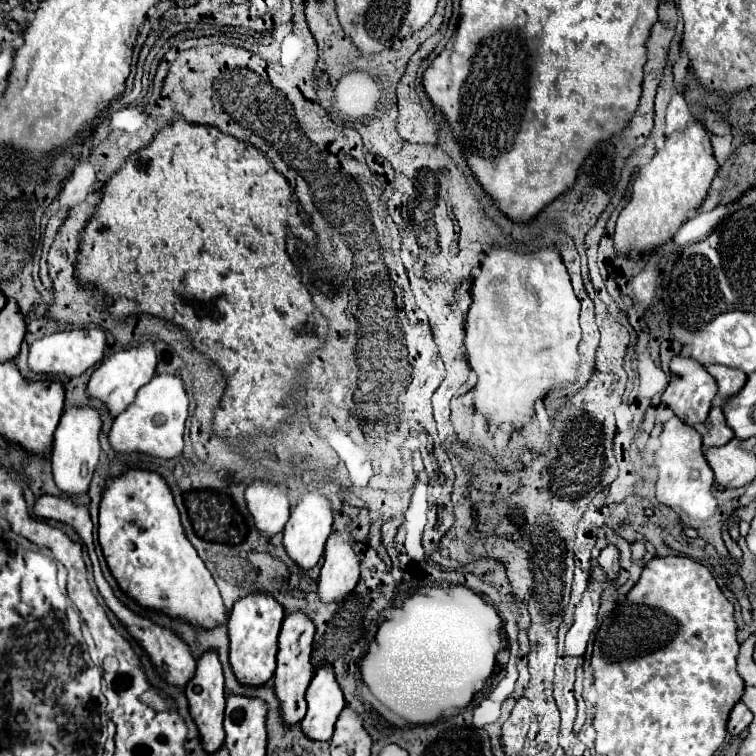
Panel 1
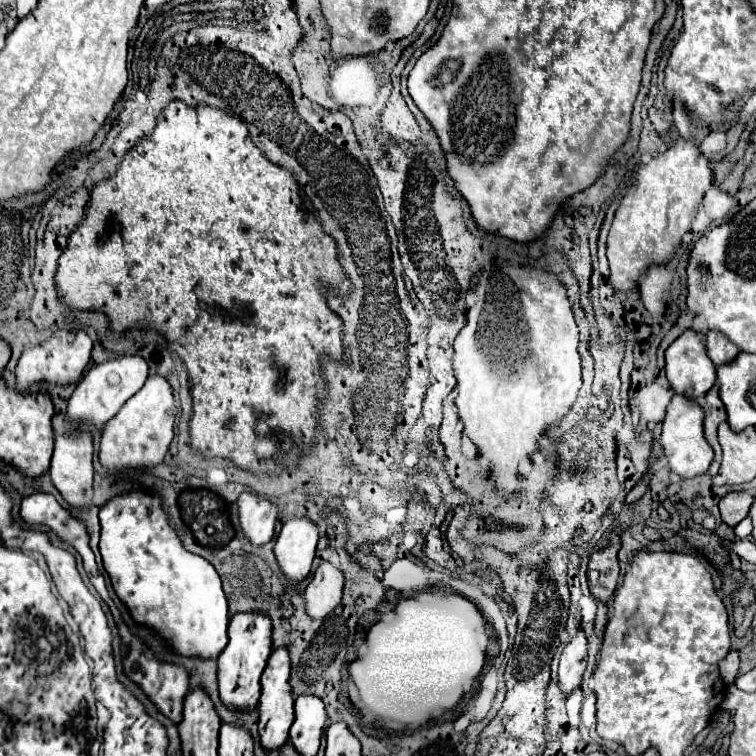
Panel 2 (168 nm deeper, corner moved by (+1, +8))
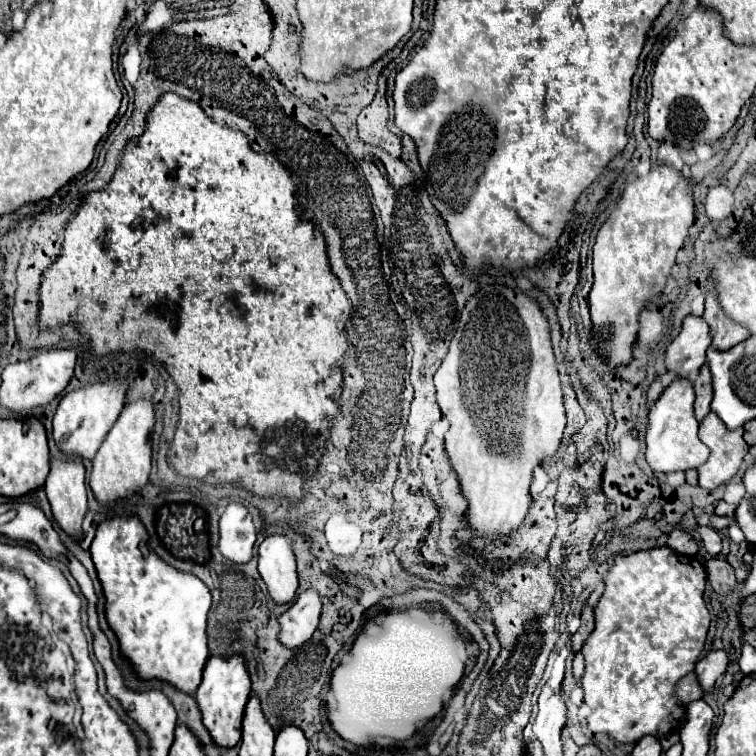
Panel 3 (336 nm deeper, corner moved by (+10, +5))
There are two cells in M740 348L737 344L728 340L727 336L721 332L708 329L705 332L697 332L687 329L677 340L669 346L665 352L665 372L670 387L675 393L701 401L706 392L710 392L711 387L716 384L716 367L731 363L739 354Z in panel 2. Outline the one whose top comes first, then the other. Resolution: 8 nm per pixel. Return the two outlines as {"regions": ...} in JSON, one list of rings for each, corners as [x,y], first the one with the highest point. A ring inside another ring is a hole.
{"regions":[[[[687,329],[665,352],[665,372],[670,387],[675,393],[696,401],[701,401],[702,397],[705,397],[705,393],[710,392],[711,387],[716,384],[717,378],[716,366],[711,363],[711,359],[708,359],[705,341],[706,333],[704,331],[697,332]]],[[[712,329],[706,330],[705,333],[708,359],[711,359],[713,365],[722,367],[723,364],[731,363],[731,360],[737,357],[740,348],[732,343],[732,340],[728,340],[727,336]]]]}

